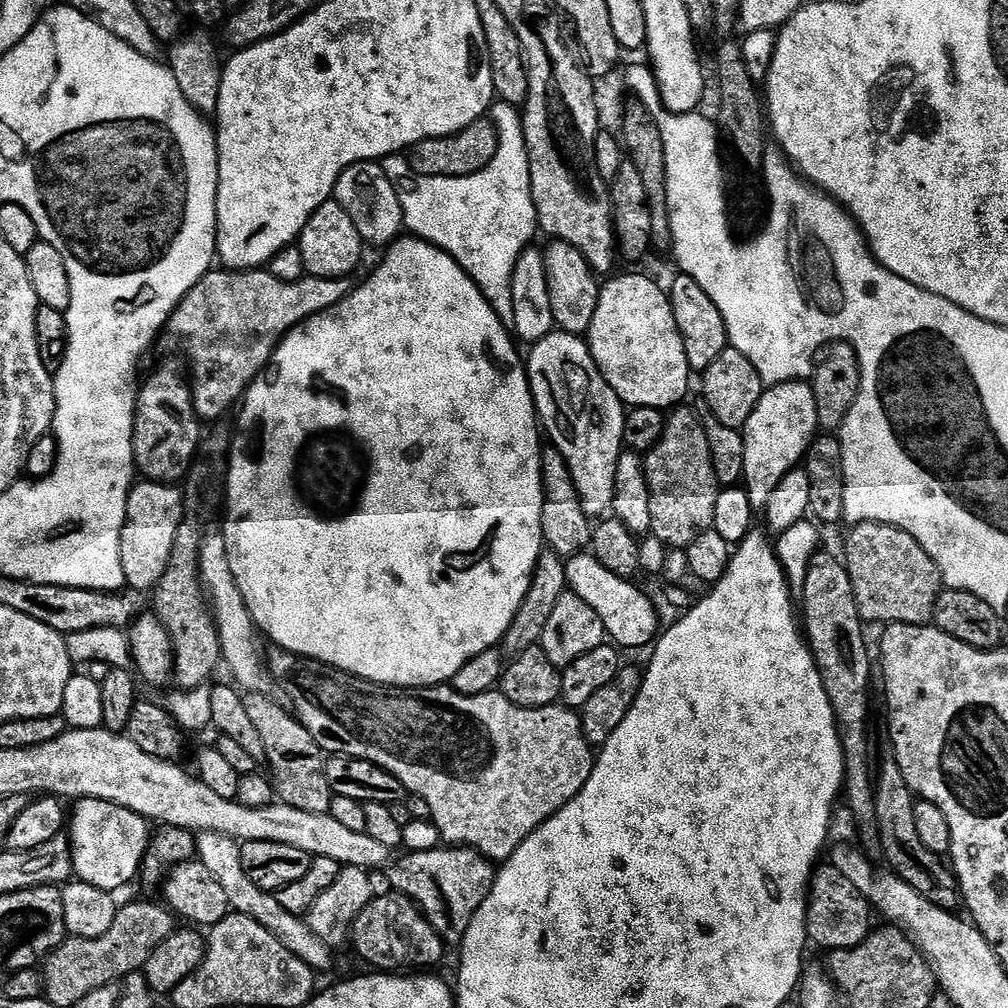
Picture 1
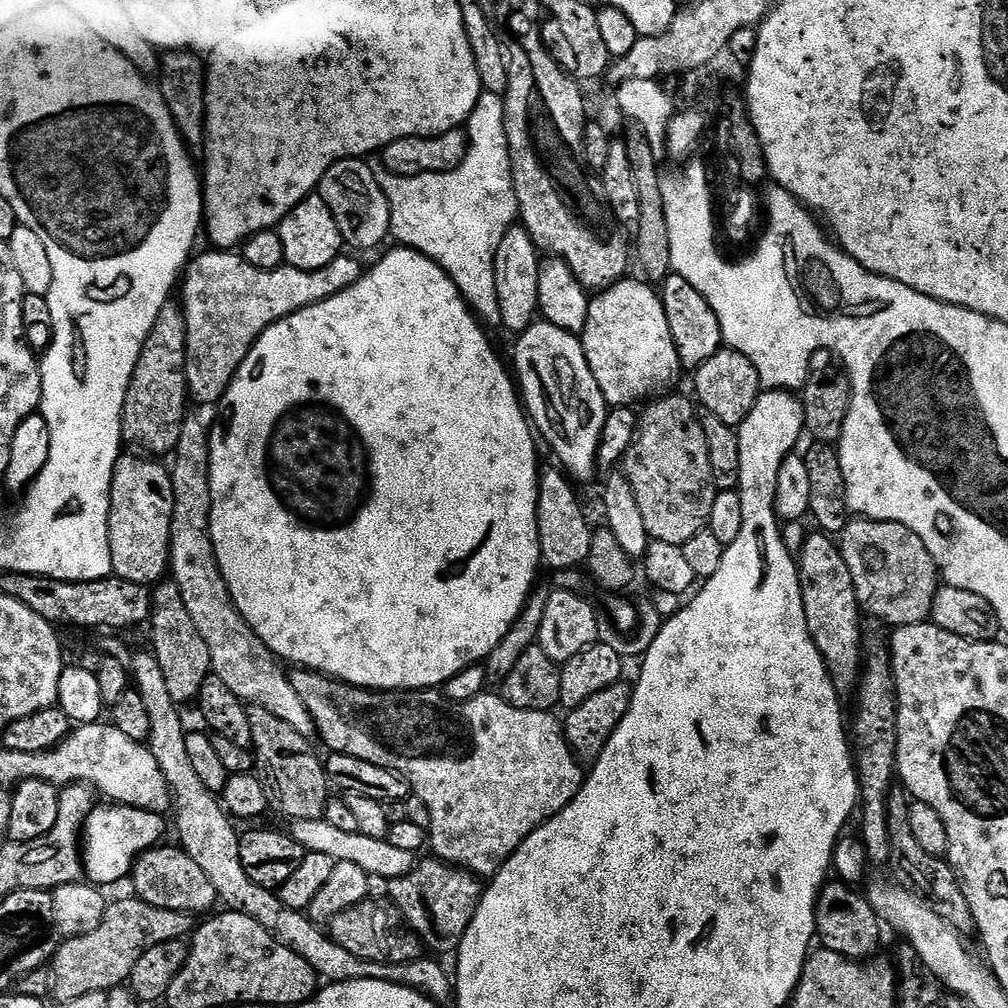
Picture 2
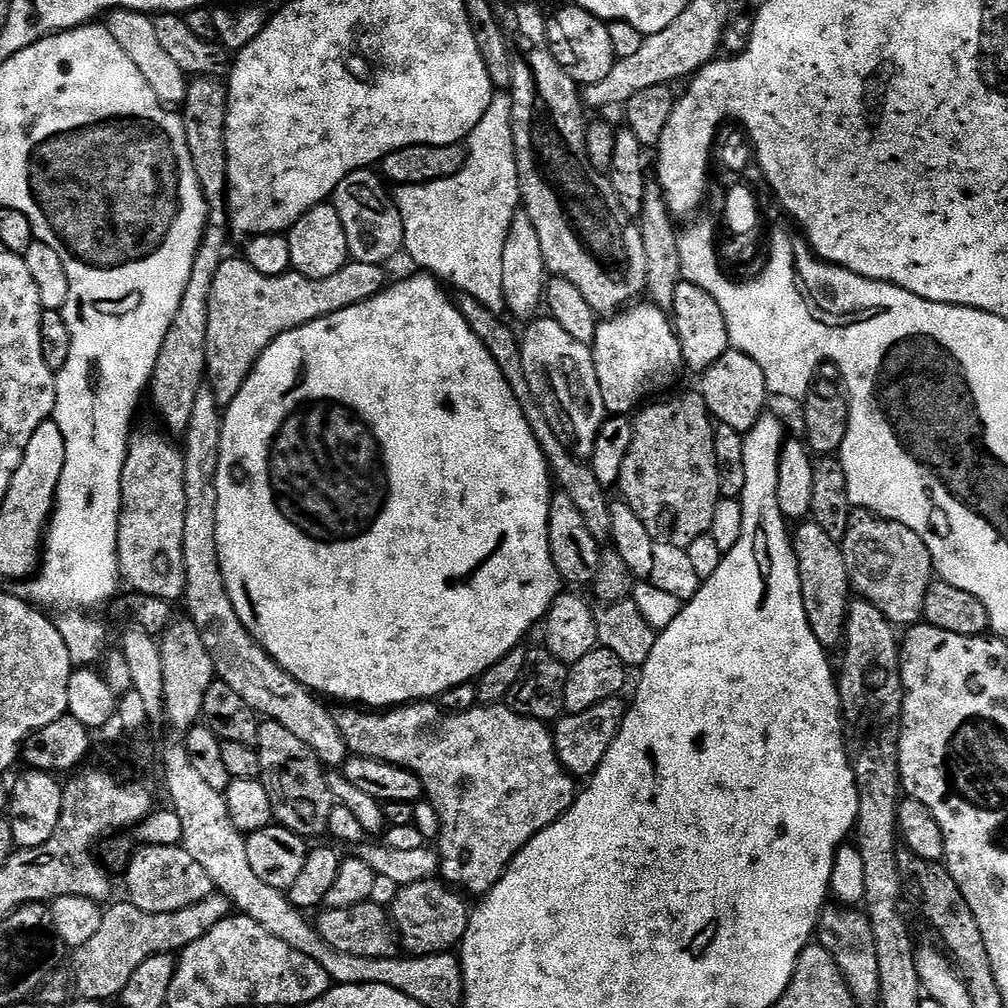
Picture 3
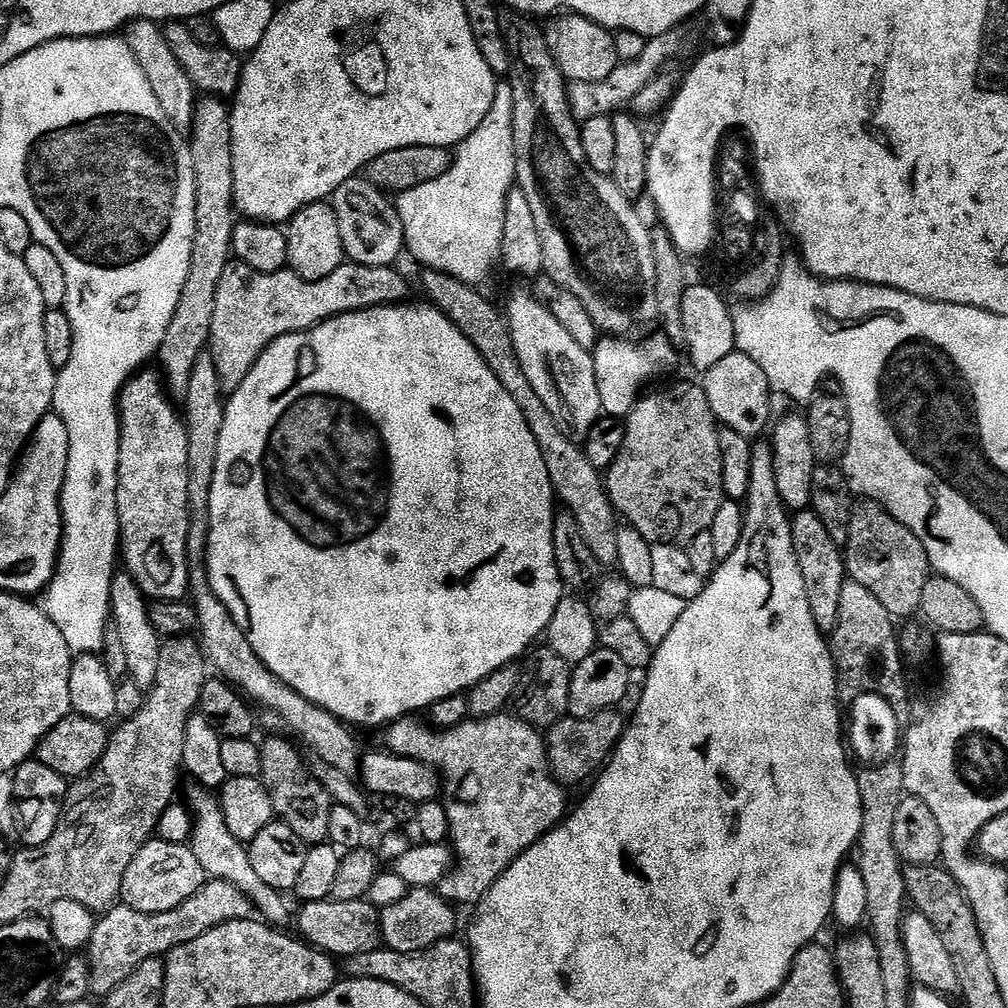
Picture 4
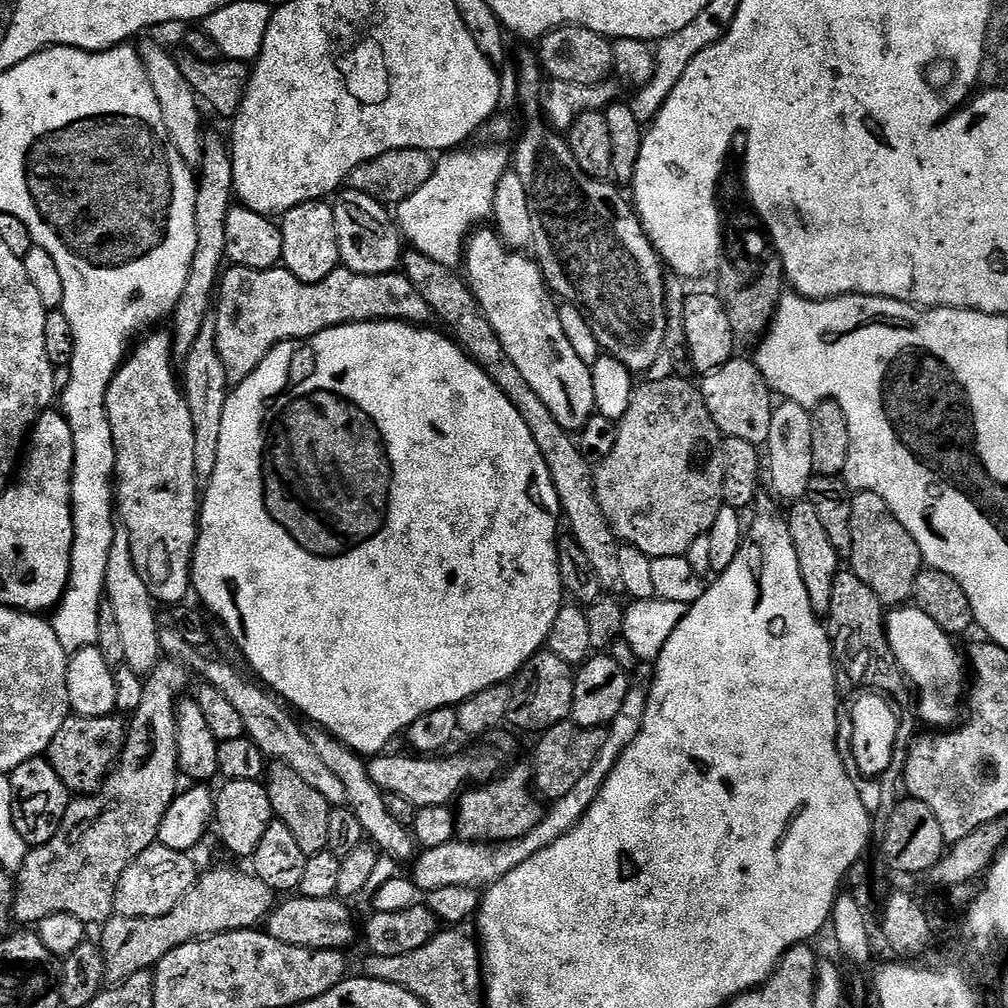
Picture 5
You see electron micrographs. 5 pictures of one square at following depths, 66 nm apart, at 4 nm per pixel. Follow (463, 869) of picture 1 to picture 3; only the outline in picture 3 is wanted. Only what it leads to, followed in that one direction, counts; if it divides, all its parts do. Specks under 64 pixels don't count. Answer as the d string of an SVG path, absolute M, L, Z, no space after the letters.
M440 878L426 879L401 887L390 906L399 947L414 956L452 952L463 940L468 929L470 904L467 902L469 903L457 889L445 884Z

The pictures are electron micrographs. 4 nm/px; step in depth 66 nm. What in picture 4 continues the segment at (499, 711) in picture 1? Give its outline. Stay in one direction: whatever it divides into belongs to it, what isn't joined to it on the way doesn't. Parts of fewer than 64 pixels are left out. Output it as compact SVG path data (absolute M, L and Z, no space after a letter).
M501 714L481 720L469 718L458 726L443 730L437 730L421 720L405 718L387 725L382 732L383 747L395 756L422 762L442 777L442 803L448 819L448 840L454 853L454 867L441 880L438 891L449 906L475 906L526 849L537 844L565 819L570 808L564 797L566 788L553 777L548 767L545 737L517 716Z

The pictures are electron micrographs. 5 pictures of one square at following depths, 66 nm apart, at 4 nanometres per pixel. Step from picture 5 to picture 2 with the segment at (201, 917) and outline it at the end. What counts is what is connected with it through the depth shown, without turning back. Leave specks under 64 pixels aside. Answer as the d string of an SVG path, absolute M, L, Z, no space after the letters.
M139 898L115 900L109 903L102 926L85 936L69 936L61 943L50 961L54 974L58 974L55 999L63 1002L83 998L95 992L109 993L113 988L127 985L132 978L134 966L150 946L162 942L174 942L191 937L194 932L193 917L187 912L162 910L150 906Z

